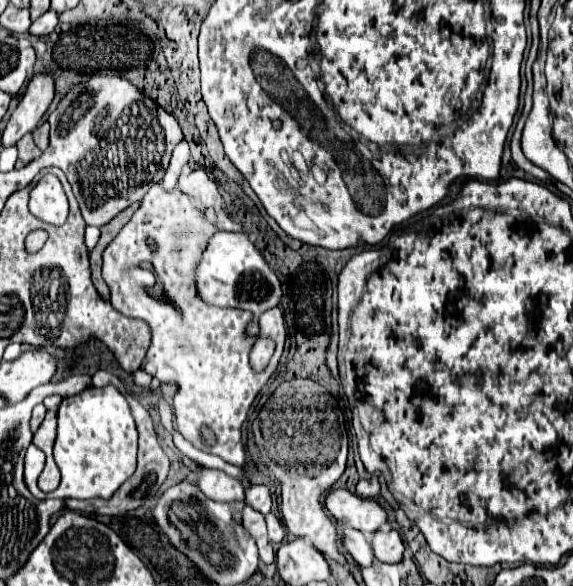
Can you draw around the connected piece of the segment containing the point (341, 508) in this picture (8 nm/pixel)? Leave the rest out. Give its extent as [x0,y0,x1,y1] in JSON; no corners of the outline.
[326,490,388,534]

